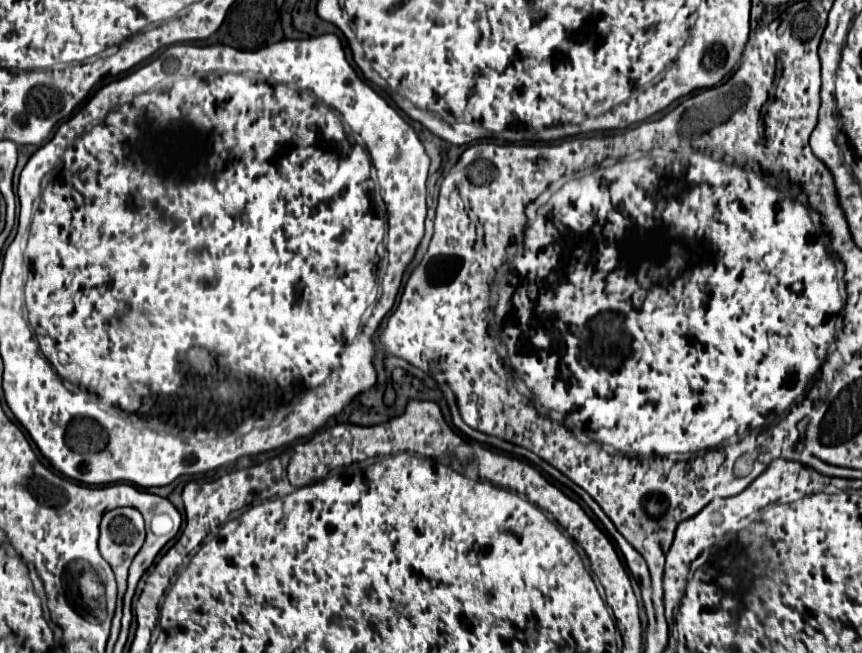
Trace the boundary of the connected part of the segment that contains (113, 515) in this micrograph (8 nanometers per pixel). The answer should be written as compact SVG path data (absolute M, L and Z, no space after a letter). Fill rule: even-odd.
M119 507L103 515L99 551L115 571L119 593L125 593L127 589L127 571L133 557L139 553L143 541L145 527L143 517L137 509Z

